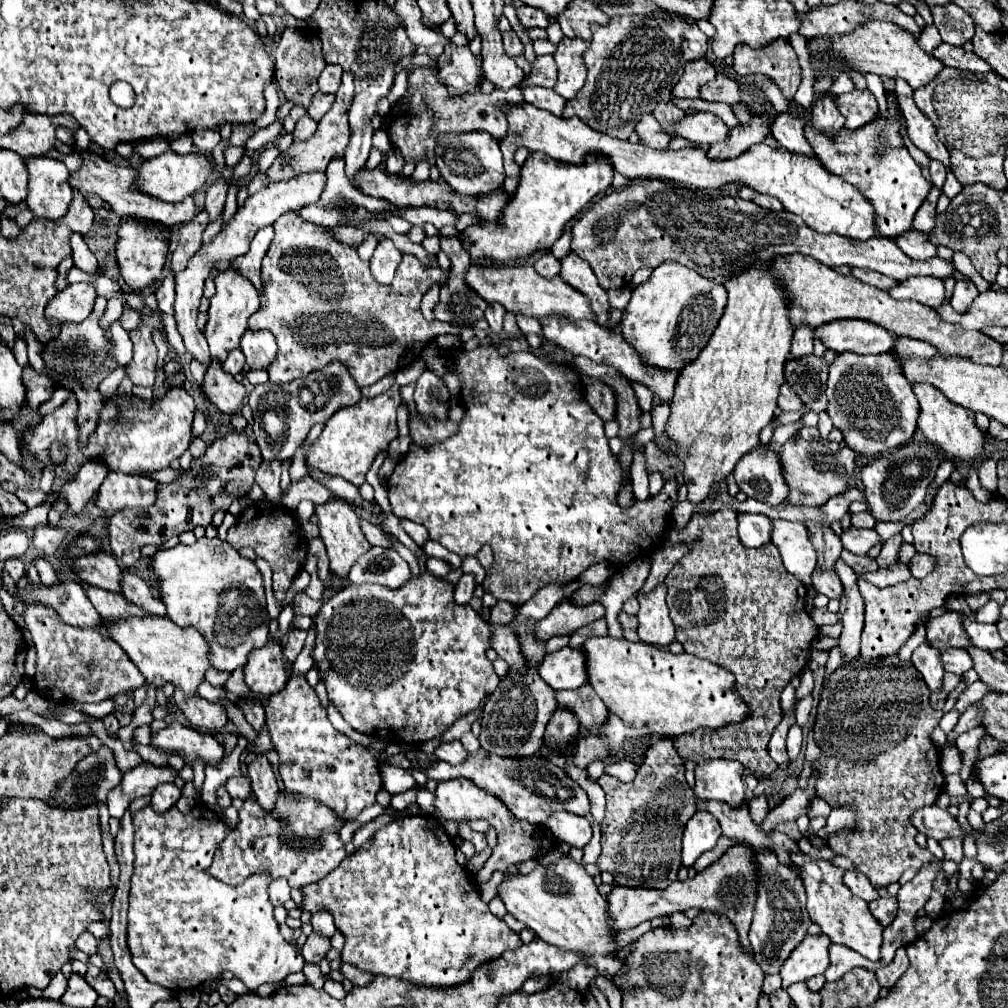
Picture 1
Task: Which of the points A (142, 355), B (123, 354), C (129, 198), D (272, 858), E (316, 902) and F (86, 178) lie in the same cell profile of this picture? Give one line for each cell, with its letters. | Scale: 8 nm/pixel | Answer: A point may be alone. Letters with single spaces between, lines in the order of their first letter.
A
B
C F
D
E

